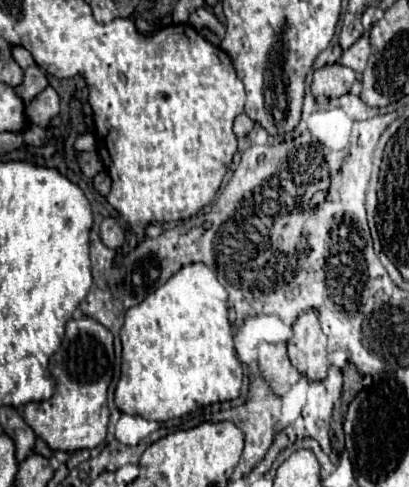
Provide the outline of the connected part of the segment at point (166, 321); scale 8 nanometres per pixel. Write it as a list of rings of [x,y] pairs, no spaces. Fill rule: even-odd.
[[[190,264],[164,286],[126,312],[122,338],[122,376],[116,406],[124,414],[154,422],[186,416],[216,402],[236,400],[242,390],[242,364],[234,348],[226,288],[206,264]]]

